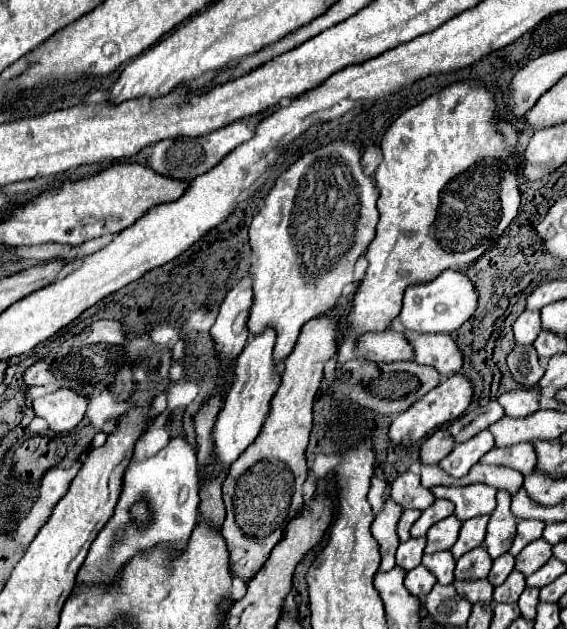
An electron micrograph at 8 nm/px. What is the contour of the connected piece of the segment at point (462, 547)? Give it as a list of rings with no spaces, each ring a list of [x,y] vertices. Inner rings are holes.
[[[479,516],[479,518],[465,520],[465,522],[461,524],[459,540],[457,540],[455,546],[451,548],[451,554],[453,554],[455,560],[459,560],[465,552],[469,552],[469,550],[473,550],[473,548],[477,548],[477,546],[483,544],[487,520],[489,520],[489,516]]]

